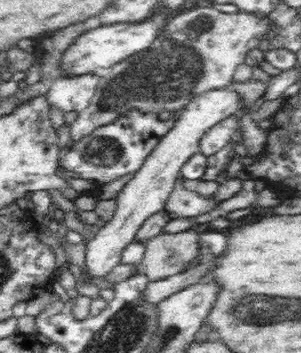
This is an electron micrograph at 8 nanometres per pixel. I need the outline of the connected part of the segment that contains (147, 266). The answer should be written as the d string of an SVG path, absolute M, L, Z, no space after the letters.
M190 229L153 237L145 247L142 273L150 282L178 275L196 259L198 238L199 234Z

